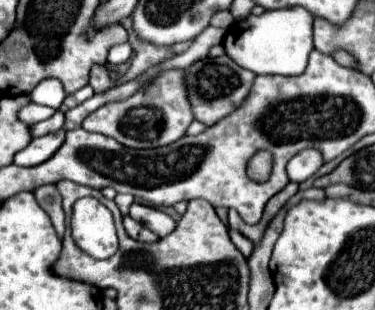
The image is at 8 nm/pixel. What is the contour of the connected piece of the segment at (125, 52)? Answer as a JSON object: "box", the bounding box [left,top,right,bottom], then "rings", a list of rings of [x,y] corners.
{"box":[108,44,132,64],"rings":[[[118,44],[118,46],[110,48],[108,62],[110,62],[110,64],[122,64],[122,62],[126,62],[130,56],[132,56],[130,44]]]}

